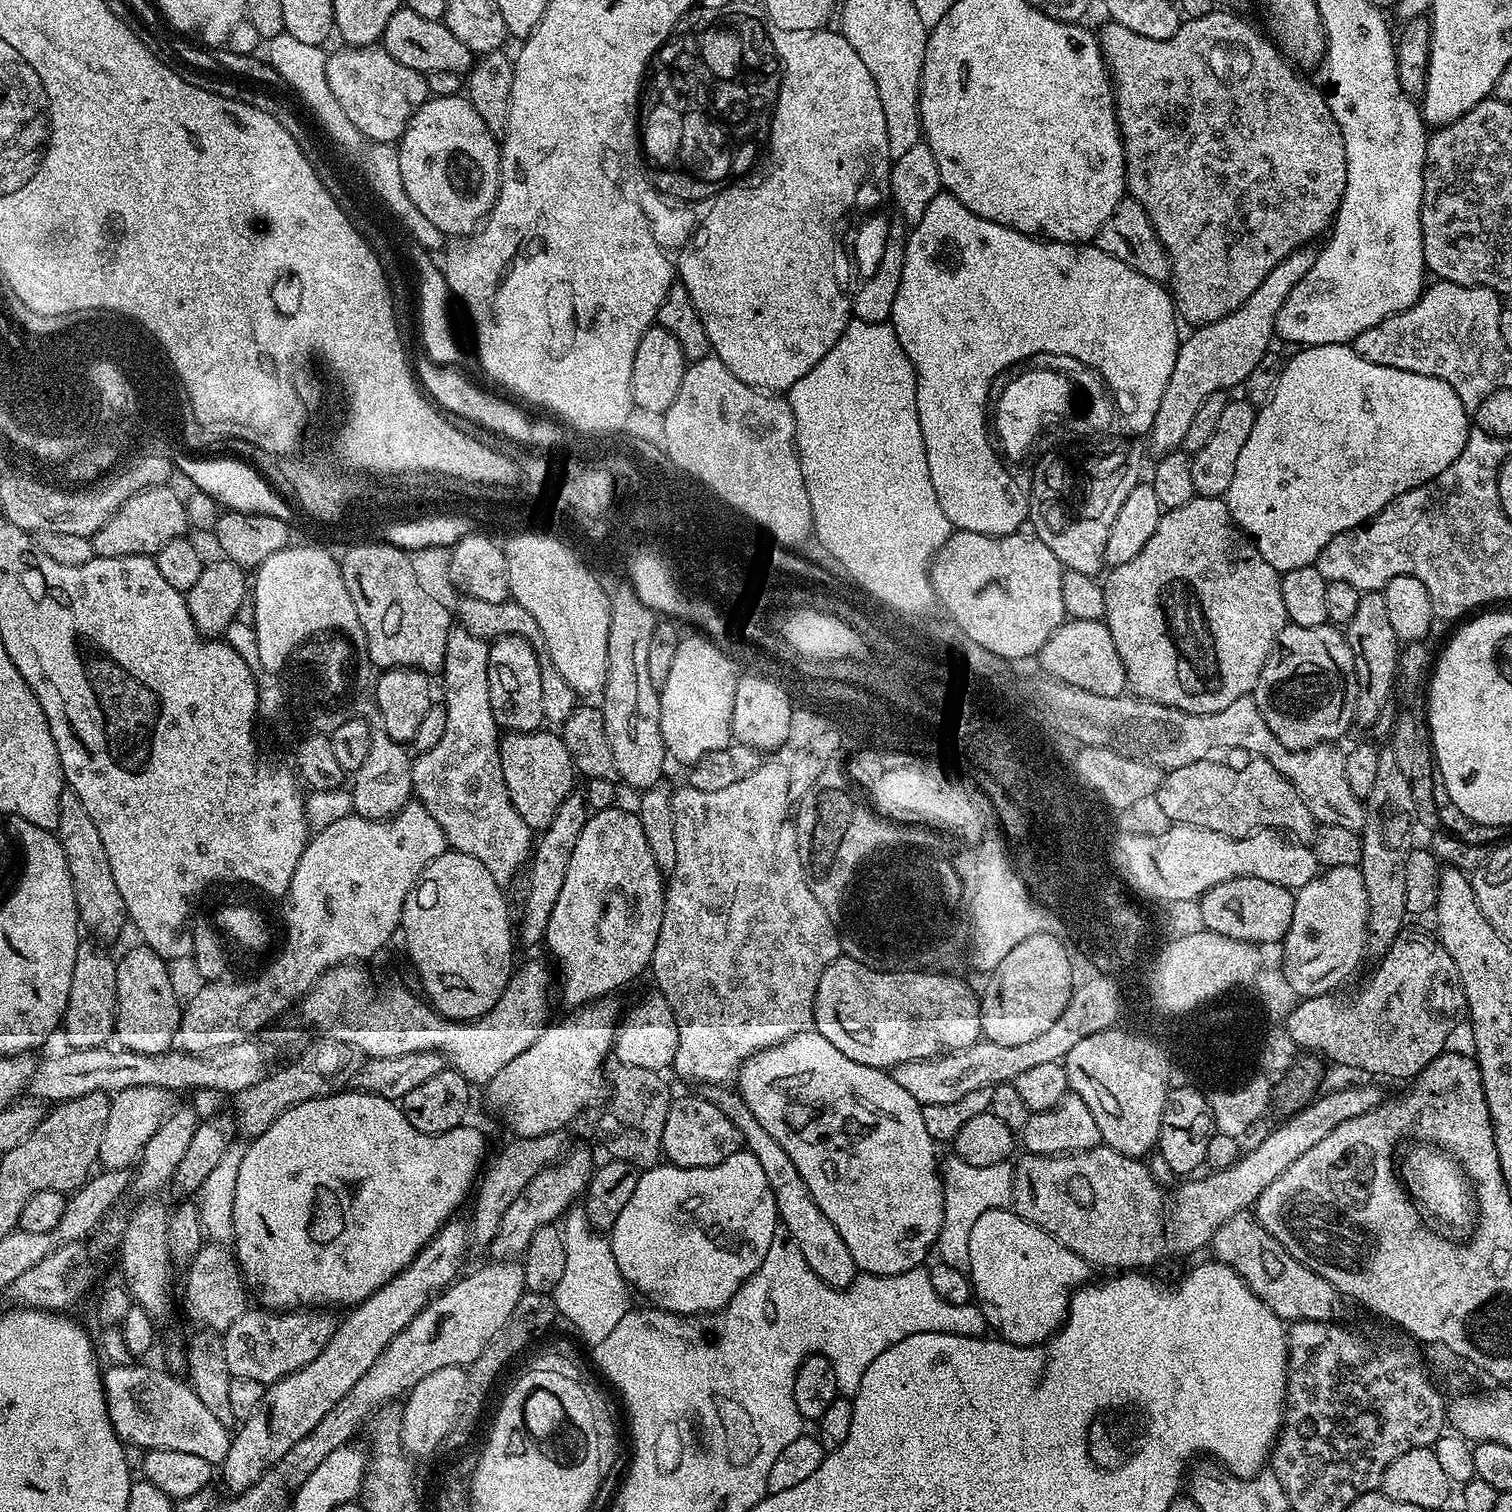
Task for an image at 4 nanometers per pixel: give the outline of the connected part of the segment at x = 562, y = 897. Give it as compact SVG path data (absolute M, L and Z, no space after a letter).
M623 806L607 808L601 812L592 812L589 815L586 826L582 826L582 838L578 838L578 846L574 846L574 854L570 858L570 866L566 870L566 882L562 882L562 890L558 894L558 902L554 902L554 914L550 914L550 926L546 926L546 934L543 943L548 944L556 964L560 967L560 996L569 1005L569 1009L575 1010L594 1000L602 1000L611 997L612 992L627 986L631 980L636 980L640 975L649 971L654 946L658 946L658 930L662 930L662 918L666 907L666 880L660 867L654 862L654 854L650 854L650 846L646 842L646 834L642 830L642 822L635 811L627 812Z

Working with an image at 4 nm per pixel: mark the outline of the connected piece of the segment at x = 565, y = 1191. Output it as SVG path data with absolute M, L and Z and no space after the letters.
M576 1148L570 1152L563 1157L562 1162L543 1168L522 1190L522 1194L514 1198L514 1203L506 1209L506 1214L502 1214L498 1234L494 1234L486 1249L487 1255L492 1255L489 1257L493 1261L523 1257L525 1250L530 1246L530 1238L534 1238L534 1230L547 1224L556 1224L587 1192L594 1171L592 1152L588 1148Z

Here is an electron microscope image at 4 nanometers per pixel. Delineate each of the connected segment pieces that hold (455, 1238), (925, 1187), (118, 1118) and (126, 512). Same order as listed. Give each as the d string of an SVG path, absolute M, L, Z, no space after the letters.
M453 1218L443 1224L433 1240L393 1280L386 1282L386 1286L377 1290L370 1298L355 1305L349 1311L352 1313L345 1320L339 1321L336 1333L332 1335L330 1342L326 1342L324 1352L318 1354L318 1358L314 1358L314 1362L302 1366L302 1370L294 1370L294 1374L283 1376L281 1380L276 1380L273 1384L265 1387L264 1397L258 1410L254 1410L254 1414L250 1414L250 1418L246 1418L237 1427L240 1429L237 1432L235 1430L231 1437L228 1454L222 1463L222 1470L224 1470L222 1478L231 1493L244 1492L246 1489L252 1488L271 1468L276 1467L277 1462L282 1460L284 1455L292 1449L294 1442L302 1442L302 1438L306 1438L306 1434L310 1434L314 1430L314 1426L318 1426L318 1422L322 1422L322 1418L326 1418L326 1414L330 1414L330 1410L334 1410L336 1403L342 1398L346 1398L346 1394L350 1394L350 1386L354 1386L354 1382L358 1382L358 1378L362 1378L362 1374L366 1374L366 1370L370 1370L370 1366L374 1366L374 1362L378 1362L378 1354L382 1354L386 1350L386 1346L391 1340L430 1301L440 1295L449 1284L461 1275L462 1269L460 1267L464 1264L464 1255L467 1254L468 1248L470 1249L470 1228L465 1221L463 1224L460 1218Z
M815 1030L800 1032L794 1038L790 1038L784 1044L779 1044L773 1048L767 1048L761 1052L755 1052L749 1060L745 1060L740 1066L738 1073L738 1091L740 1097L754 1110L754 1118L758 1118L762 1130L790 1154L790 1162L798 1166L798 1174L802 1174L802 1182L806 1182L806 1190L818 1202L818 1210L834 1222L834 1230L842 1234L842 1242L850 1250L850 1258L854 1258L857 1269L861 1273L870 1276L893 1276L902 1274L911 1268L921 1267L925 1263L924 1259L928 1256L928 1251L932 1252L937 1247L936 1240L939 1237L939 1231L942 1230L943 1212L944 1212L944 1182L941 1169L936 1160L937 1141L930 1138L926 1126L922 1123L922 1106L914 1098L910 1098L907 1090L902 1090L898 1082L883 1068L871 1068L862 1066L862 1062L854 1062L854 1058L846 1058L842 1050L835 1048L822 1034Z
M138 1086L127 1088L111 1097L110 1118L106 1118L106 1130L102 1134L99 1163L105 1169L129 1169L137 1163L140 1150L152 1135L162 1126L162 1122L174 1110L173 1093L166 1088Z
M172 486L147 488L130 497L114 515L92 536L96 555L106 558L119 556L155 557L168 542L174 542L189 531L188 515L182 496Z

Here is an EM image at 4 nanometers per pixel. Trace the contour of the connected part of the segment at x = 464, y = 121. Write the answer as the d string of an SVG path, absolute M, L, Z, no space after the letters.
M463 95L450 98L431 97L413 114L398 144L398 166L402 170L402 186L410 194L410 202L448 238L464 238L479 229L494 206L500 189L500 144L478 118L478 110Z

